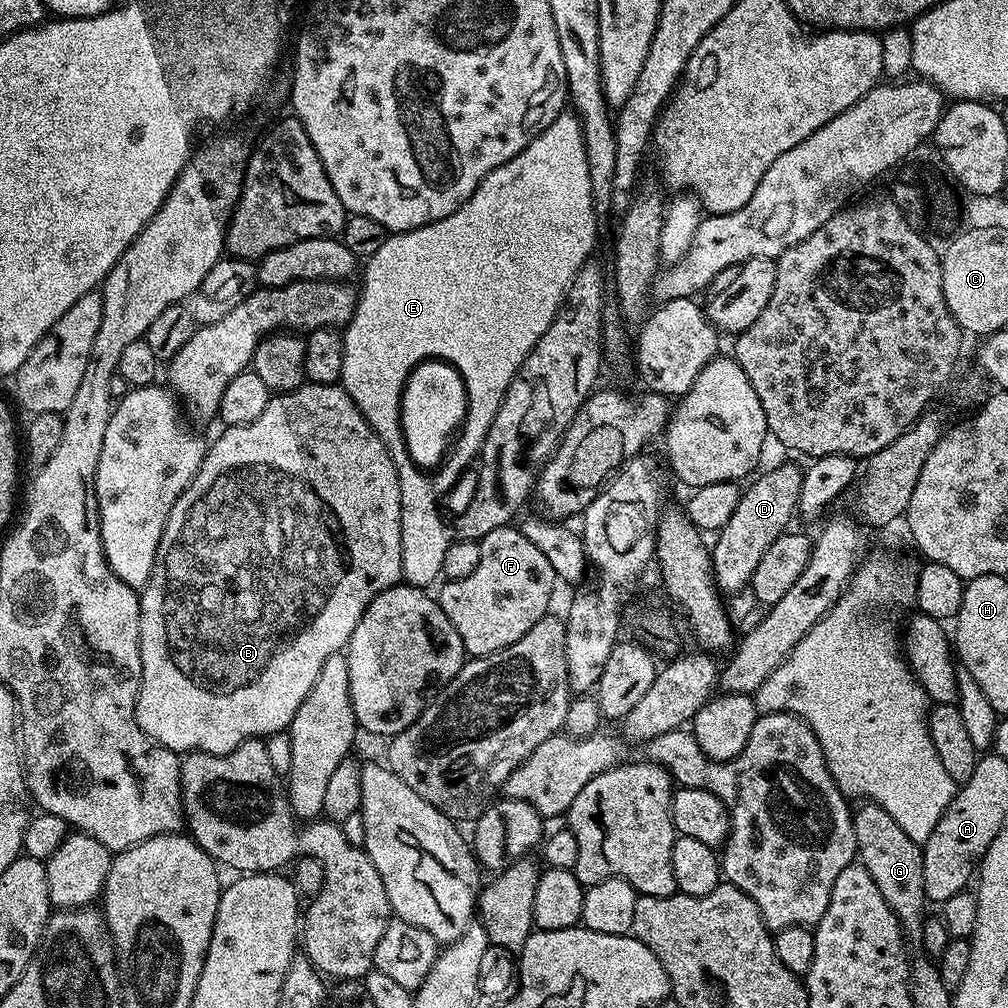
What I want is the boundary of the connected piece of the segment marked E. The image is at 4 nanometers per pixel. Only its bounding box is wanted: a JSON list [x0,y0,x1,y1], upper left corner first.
[340,110,598,589]

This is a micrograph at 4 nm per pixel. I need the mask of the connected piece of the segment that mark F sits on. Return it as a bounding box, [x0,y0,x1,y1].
[438,526,558,657]

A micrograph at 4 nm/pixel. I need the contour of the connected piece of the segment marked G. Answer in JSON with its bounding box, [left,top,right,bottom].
[852,802,926,942]

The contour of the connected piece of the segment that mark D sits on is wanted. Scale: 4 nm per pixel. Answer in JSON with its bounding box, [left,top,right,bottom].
[711,464,804,593]

